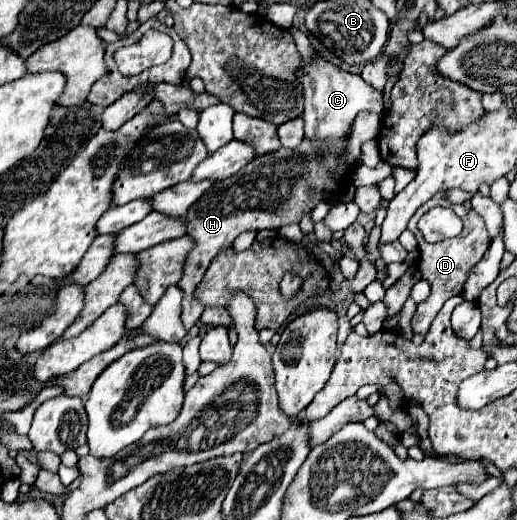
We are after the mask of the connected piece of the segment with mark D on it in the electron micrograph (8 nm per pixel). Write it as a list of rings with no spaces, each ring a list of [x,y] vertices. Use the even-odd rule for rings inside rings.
[[[445,191],[435,193],[427,203],[423,203],[423,205],[415,211],[415,215],[409,219],[407,229],[415,235],[415,239],[417,239],[417,243],[419,243],[419,263],[417,263],[417,269],[419,269],[419,273],[421,273],[421,279],[425,279],[425,281],[431,283],[431,295],[429,295],[423,303],[417,305],[417,313],[415,313],[415,317],[413,317],[413,321],[411,321],[413,331],[419,333],[419,335],[425,335],[425,333],[429,331],[429,327],[431,327],[431,321],[435,319],[435,315],[439,313],[439,309],[443,307],[443,301],[447,301],[449,297],[459,295],[459,293],[463,291],[463,283],[465,283],[469,271],[477,265],[477,261],[481,261],[481,257],[485,255],[485,251],[487,251],[489,245],[491,245],[491,239],[489,239],[489,235],[487,235],[485,221],[483,221],[473,209],[471,209],[471,211],[465,211],[463,205],[453,205],[453,203],[449,203],[447,197],[445,197]],[[429,203],[443,205],[443,207],[451,207],[451,209],[461,217],[461,221],[463,221],[463,231],[461,231],[455,239],[447,239],[447,241],[441,241],[441,243],[427,243],[427,241],[423,239],[423,235],[421,235],[419,229],[417,229],[417,221],[419,221],[419,217],[421,217],[425,211],[429,211]]]

